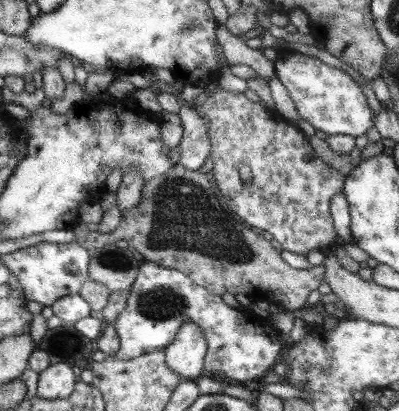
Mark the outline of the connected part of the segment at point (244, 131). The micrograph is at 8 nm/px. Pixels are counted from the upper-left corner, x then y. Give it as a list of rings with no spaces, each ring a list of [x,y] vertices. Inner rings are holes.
[[[214,91],[202,105],[201,114],[208,122],[208,135],[211,141],[210,157],[217,187],[228,201],[228,205],[246,224],[268,231],[282,245],[284,250],[300,255],[308,255],[315,249],[327,248],[336,244],[337,231],[334,231],[331,211],[328,205],[334,195],[342,193],[346,176],[340,171],[328,167],[322,159],[314,157],[314,149],[300,131],[288,121],[278,119],[268,113],[260,103],[252,103],[242,93]]]

